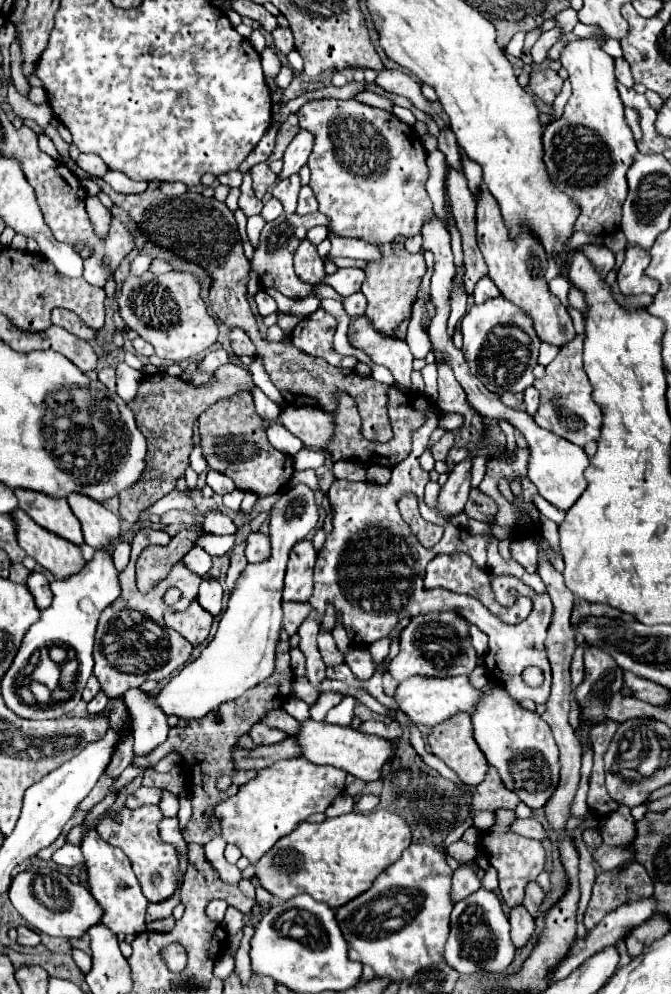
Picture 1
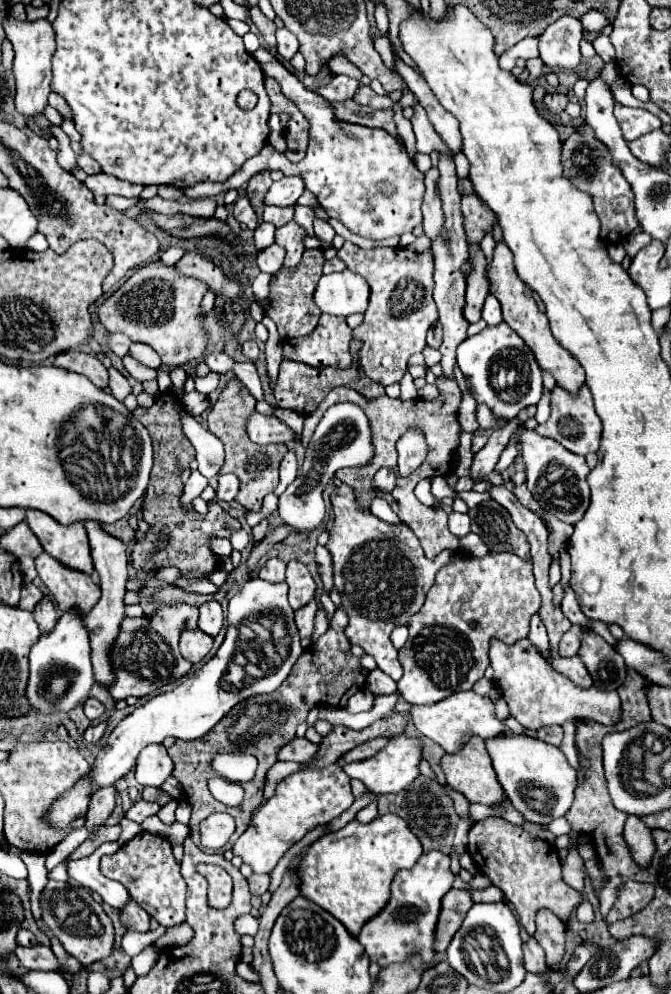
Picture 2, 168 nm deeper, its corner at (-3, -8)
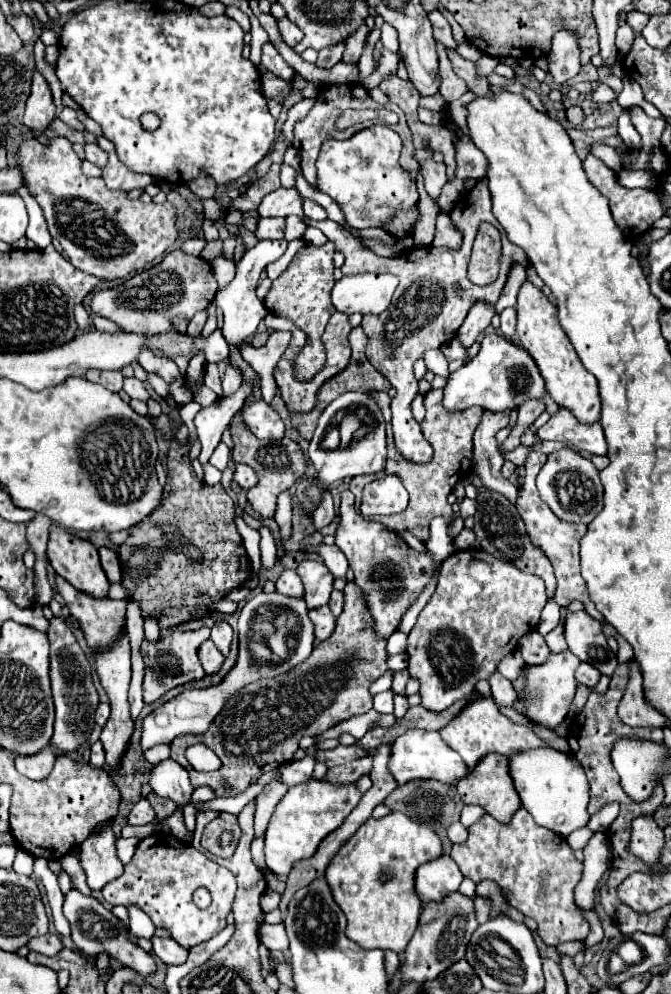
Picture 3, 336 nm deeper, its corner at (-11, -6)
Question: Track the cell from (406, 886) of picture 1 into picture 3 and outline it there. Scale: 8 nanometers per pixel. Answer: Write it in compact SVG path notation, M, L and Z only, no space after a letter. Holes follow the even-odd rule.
M443 854L427 864L421 864L415 874L415 892L423 906L429 902L439 902L447 894L459 890L463 874L451 856Z

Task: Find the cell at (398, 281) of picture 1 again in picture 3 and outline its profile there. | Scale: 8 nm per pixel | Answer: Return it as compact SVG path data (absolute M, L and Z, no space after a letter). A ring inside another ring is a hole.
M479 180L451 210L453 216L453 228L457 232L461 232L463 242L459 250L453 248L435 248L435 246L427 246L427 248L411 248L411 250L403 250L401 254L393 256L393 258L383 258L377 256L371 248L363 246L351 232L347 232L345 228L341 228L337 222L333 220L309 220L305 218L307 226L319 228L333 244L339 252L345 254L345 264L341 266L341 272L347 274L357 274L357 272L389 272L395 274L399 278L399 286L395 290L393 302L389 304L389 308L381 314L369 314L363 316L363 330L369 338L367 344L367 358L369 362L395 386L397 394L391 402L391 412L393 412L393 434L395 434L395 444L399 448L399 452L417 464L429 462L433 456L433 448L431 444L423 438L421 426L415 422L413 414L411 414L411 400L417 394L417 378L413 376L413 364L415 360L419 360L423 356L423 352L427 348L439 348L441 344L449 342L451 338L455 338L463 318L467 316L469 306L475 300L483 300L489 304L495 304L501 288L505 284L507 272L511 262L521 262L523 266L527 264L527 256L523 250L519 250L515 244L509 242L507 234L501 234L503 240L503 248L501 248L501 260L499 260L499 278L487 286L477 286L473 282L469 282L467 278L467 264L469 264L469 256L471 256L471 246L477 234L477 228L481 222L491 222L497 230L501 230L501 224L495 220L493 212L491 212L491 194L487 190L487 180ZM453 284L459 284L461 288L465 288L465 298L457 296L453 292Z

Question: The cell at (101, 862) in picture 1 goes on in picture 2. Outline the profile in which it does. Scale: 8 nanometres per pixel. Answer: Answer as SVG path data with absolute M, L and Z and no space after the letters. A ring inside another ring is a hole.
M129 900L129 904L119 912L119 916L121 916L121 922L125 924L125 928L149 932L149 914L145 910L141 910L133 900Z

